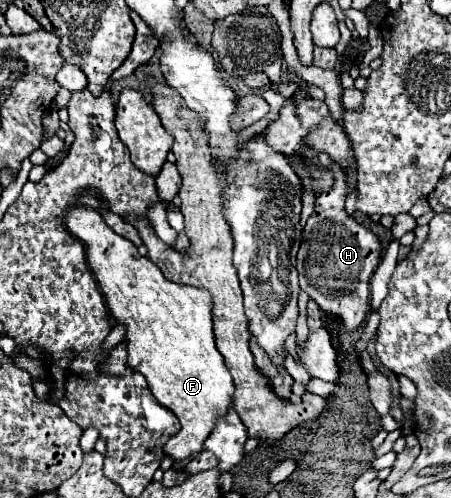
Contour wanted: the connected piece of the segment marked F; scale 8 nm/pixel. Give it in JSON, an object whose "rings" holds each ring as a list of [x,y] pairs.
{"rings":[[[76,204],[66,214],[66,228],[84,242],[86,246],[86,258],[88,266],[100,286],[100,292],[106,298],[106,306],[110,314],[120,322],[128,326],[126,342],[128,342],[128,366],[136,372],[144,374],[148,388],[152,396],[164,404],[168,410],[172,410],[182,428],[176,436],[168,440],[164,446],[164,452],[174,460],[186,460],[196,458],[202,452],[204,440],[210,436],[212,428],[216,426],[216,420],[220,416],[226,416],[226,412],[232,408],[232,392],[234,382],[232,376],[224,364],[224,358],[220,356],[216,348],[216,334],[214,334],[214,316],[212,316],[212,294],[206,288],[194,288],[186,284],[176,284],[168,280],[152,260],[138,254],[138,246],[130,240],[118,236],[104,220],[102,216],[86,208],[82,204]]]}

